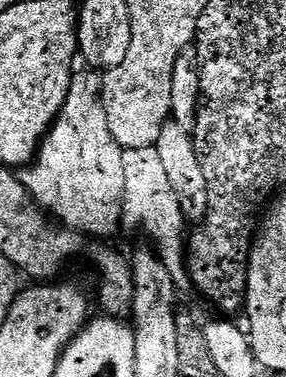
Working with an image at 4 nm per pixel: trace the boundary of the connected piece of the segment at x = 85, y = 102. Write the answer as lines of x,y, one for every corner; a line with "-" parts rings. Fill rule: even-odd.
78,72
73,78
67,99
59,111
56,121
46,133
35,160
20,174
25,190
46,214
58,217
64,228
72,229
82,235
94,233
97,237
109,237
117,228
122,228
124,211
124,171
125,150
111,135
107,127
107,113
101,102
101,77
96,72

